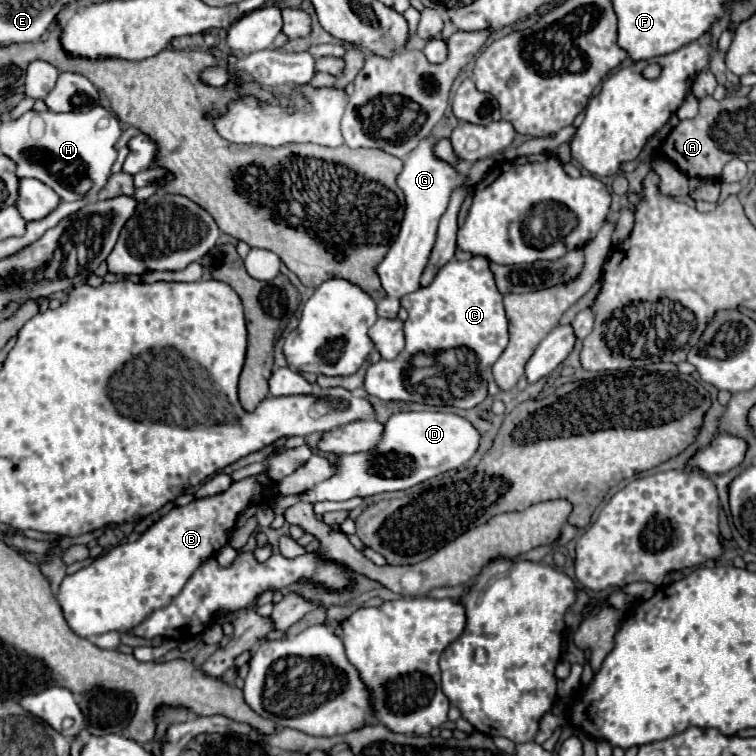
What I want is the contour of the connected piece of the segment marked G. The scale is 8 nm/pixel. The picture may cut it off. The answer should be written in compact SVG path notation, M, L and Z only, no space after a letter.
M424 138L424 142L420 142L420 146L416 146L416 150L412 150L412 154L404 160L404 170L398 174L396 180L406 196L406 212L404 212L404 222L400 226L400 234L392 244L392 248L388 250L384 262L380 262L380 270L378 270L382 286L388 294L388 298L378 302L380 318L390 318L390 320L396 318L400 310L400 298L420 288L420 276L432 252L440 216L446 212L450 194L458 186L456 170L446 162L434 158L432 144L434 144L432 138Z

